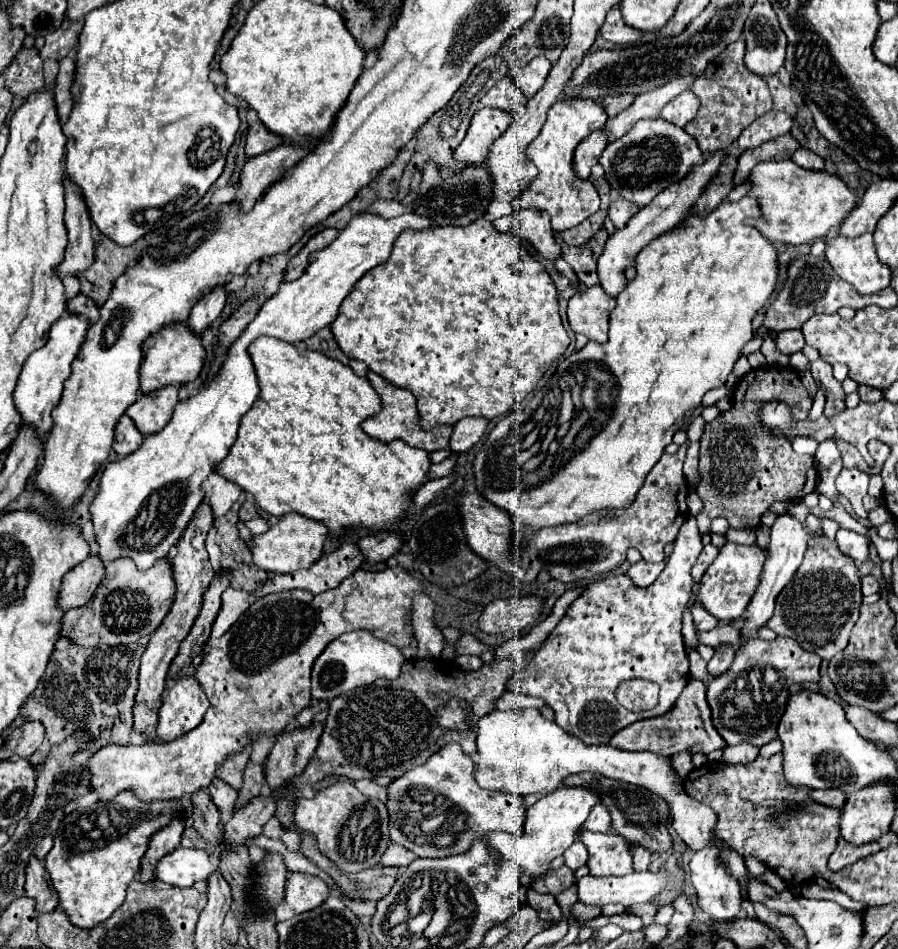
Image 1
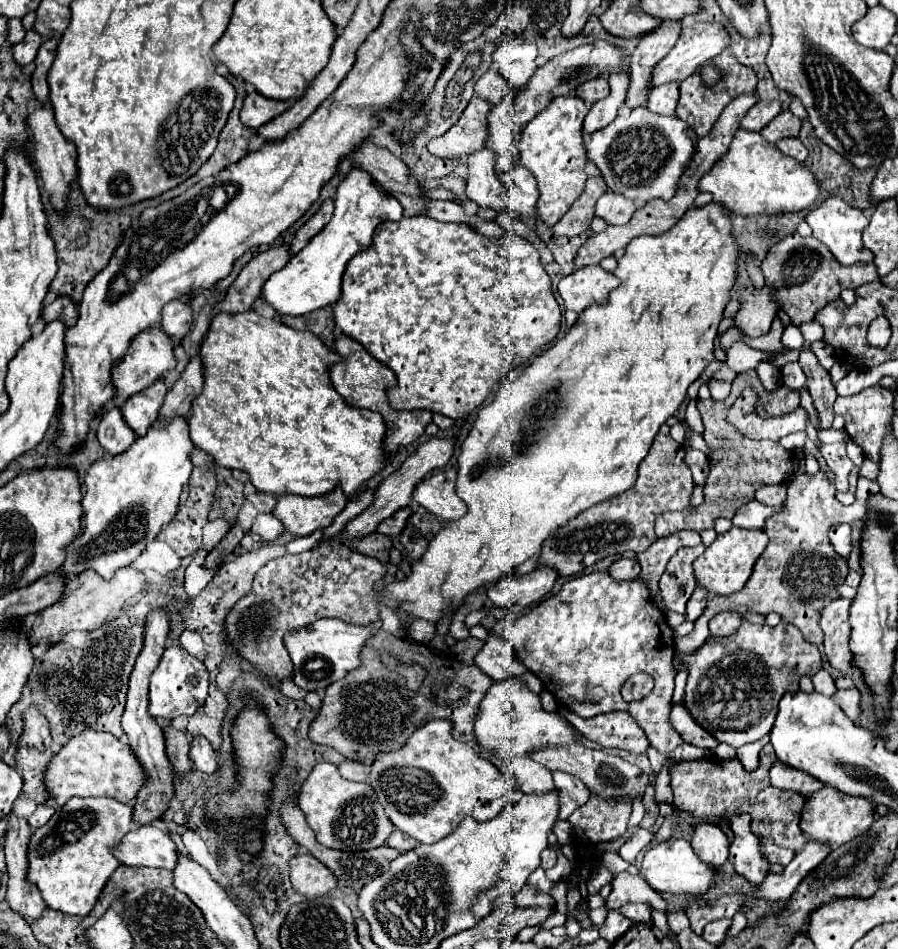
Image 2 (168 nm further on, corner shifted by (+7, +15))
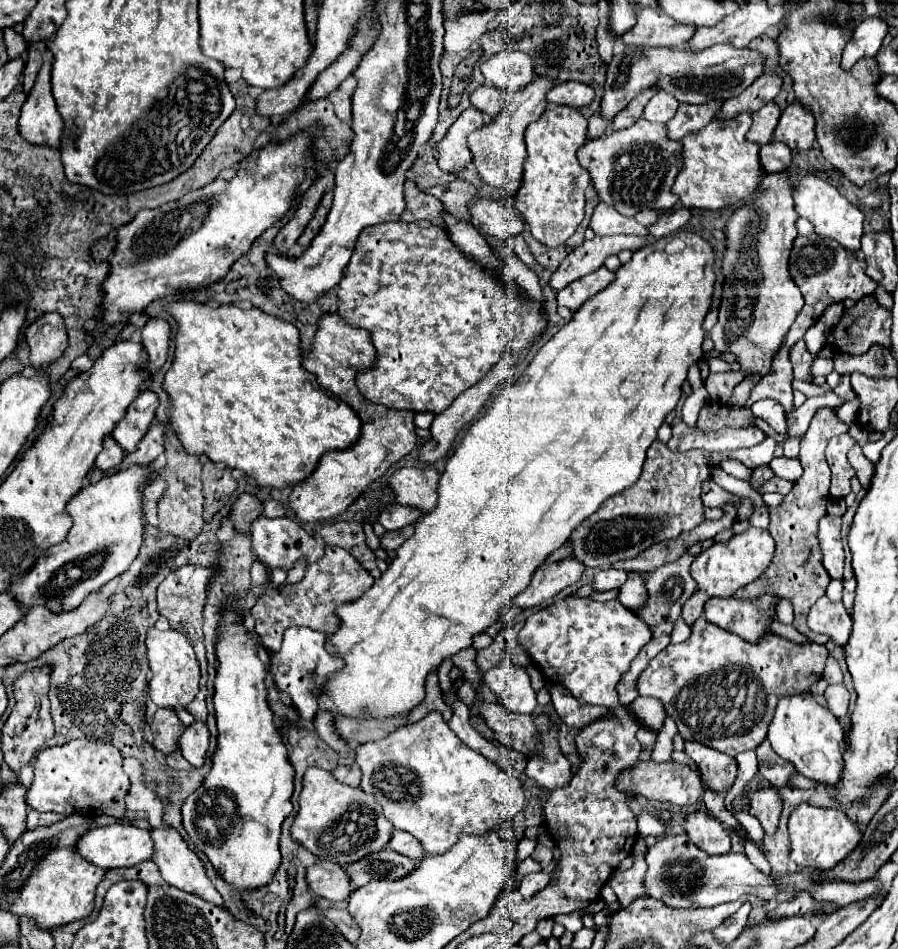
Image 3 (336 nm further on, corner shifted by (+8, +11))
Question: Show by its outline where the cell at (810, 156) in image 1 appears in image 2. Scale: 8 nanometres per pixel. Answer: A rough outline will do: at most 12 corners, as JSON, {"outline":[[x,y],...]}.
{"outline":[[781,139],[775,143],[783,155],[801,163],[807,149],[799,139]]}

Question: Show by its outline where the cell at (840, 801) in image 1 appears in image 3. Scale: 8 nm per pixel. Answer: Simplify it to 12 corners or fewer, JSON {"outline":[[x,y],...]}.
{"outline":[[768,741],[758,749],[758,773],[786,787],[796,769],[780,759]]}

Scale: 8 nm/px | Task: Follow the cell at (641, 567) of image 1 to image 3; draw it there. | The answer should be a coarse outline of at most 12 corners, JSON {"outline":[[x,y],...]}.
{"outline":[[602,569],[594,577],[598,591],[622,587],[624,569]]}

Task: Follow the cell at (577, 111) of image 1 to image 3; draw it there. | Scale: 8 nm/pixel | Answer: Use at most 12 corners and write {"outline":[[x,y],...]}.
{"outline":[[550,105],[526,129],[514,209],[546,247],[584,219],[588,121]]}

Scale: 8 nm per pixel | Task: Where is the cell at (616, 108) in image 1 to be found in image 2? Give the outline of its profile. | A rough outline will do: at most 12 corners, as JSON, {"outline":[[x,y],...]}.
{"outline":[[603,77],[581,83],[575,95],[593,105],[609,95]]}

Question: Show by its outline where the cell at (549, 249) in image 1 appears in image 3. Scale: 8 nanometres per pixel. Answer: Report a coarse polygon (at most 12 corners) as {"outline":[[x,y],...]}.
{"outline":[[534,77],[468,137],[474,165],[508,205],[518,193],[524,131],[556,83]]}

